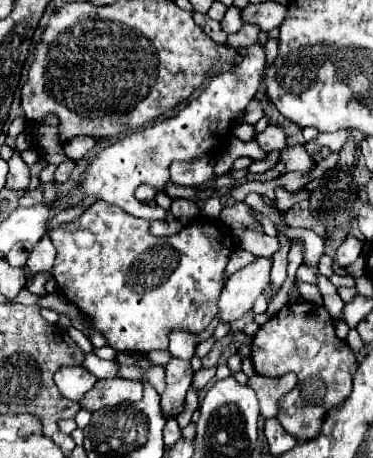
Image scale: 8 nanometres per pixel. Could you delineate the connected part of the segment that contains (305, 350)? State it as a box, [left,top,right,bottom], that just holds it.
[250,302,356,442]

